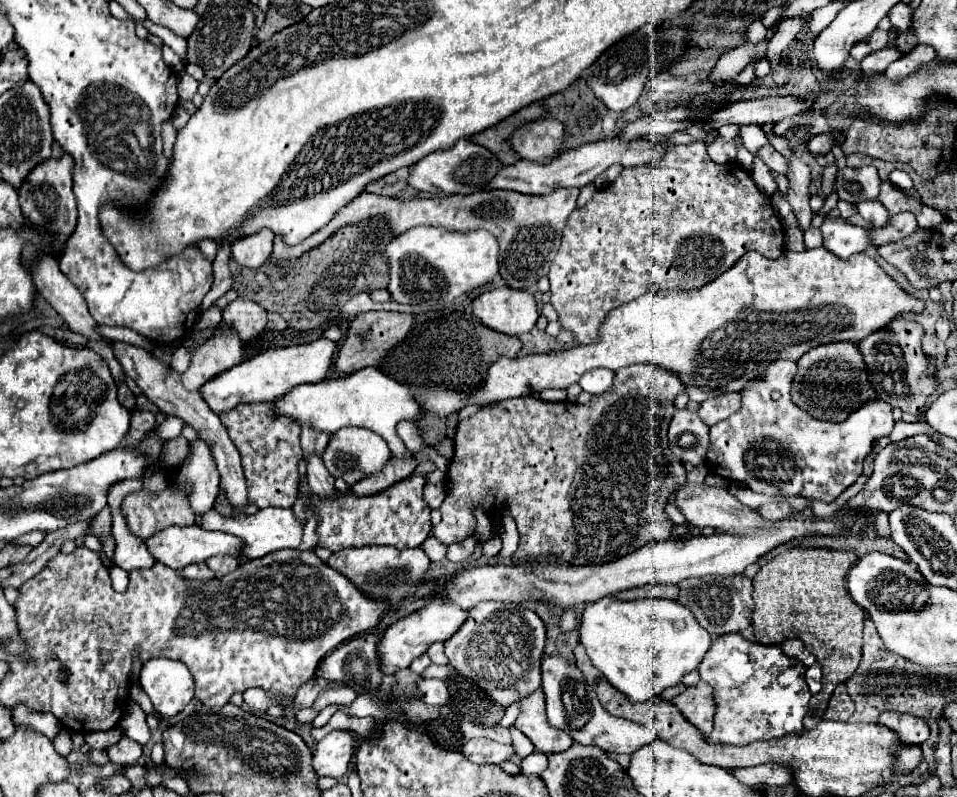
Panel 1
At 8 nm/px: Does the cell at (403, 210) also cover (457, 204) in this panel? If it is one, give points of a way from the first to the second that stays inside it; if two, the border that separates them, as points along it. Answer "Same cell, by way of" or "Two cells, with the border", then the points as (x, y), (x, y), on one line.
Same cell, by way of (445, 205)

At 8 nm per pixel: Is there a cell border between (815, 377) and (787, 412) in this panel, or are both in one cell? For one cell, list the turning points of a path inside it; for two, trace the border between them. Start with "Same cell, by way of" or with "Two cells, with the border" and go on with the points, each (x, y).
Two cells, with the border (797, 362), (798, 371), (793, 379), (791, 399), (795, 405), (798, 405), (817, 419), (843, 422), (865, 401), (877, 398)

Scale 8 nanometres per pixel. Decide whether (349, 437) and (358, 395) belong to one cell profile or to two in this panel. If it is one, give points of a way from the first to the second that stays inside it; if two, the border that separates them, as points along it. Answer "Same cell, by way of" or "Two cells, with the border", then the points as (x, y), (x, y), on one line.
Two cells, with the border (331, 436), (337, 433), (339, 429), (344, 429), (345, 427), (370, 429), (385, 439), (392, 456)

